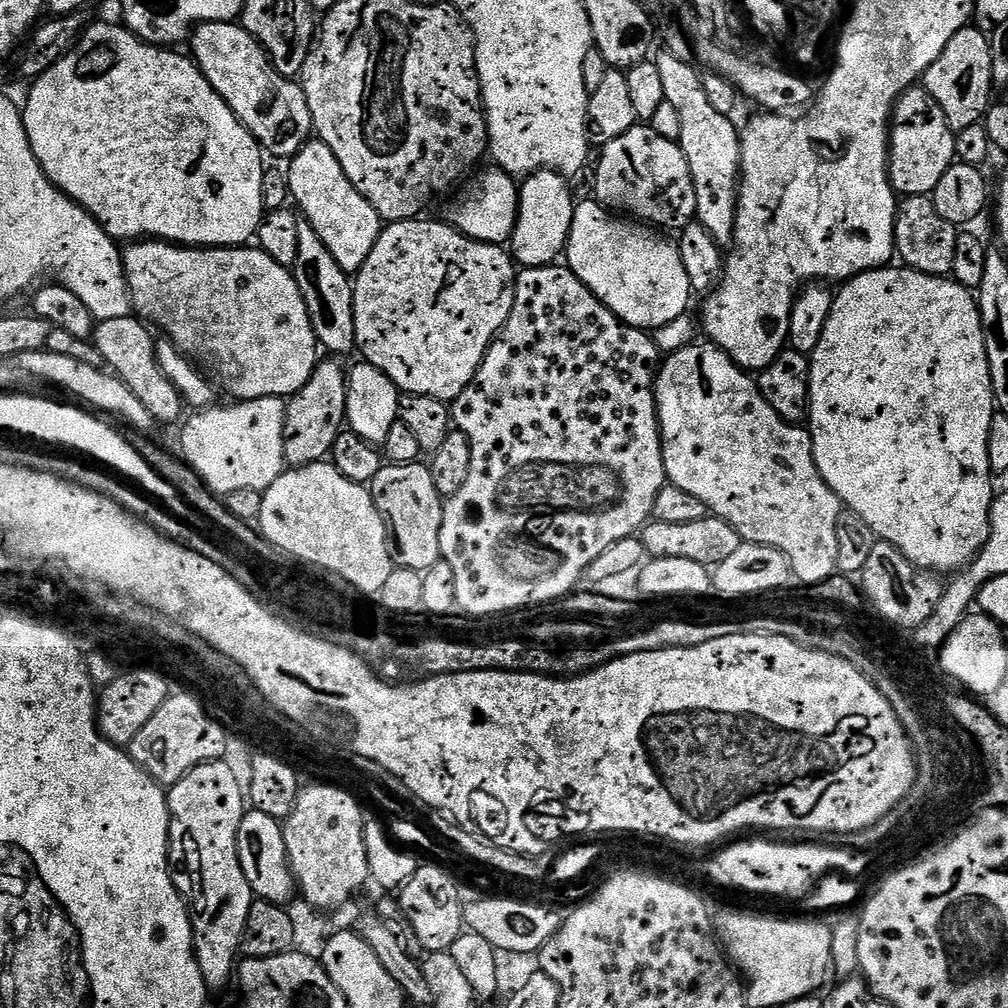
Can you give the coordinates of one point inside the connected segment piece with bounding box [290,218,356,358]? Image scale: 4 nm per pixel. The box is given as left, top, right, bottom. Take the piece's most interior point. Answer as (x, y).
(327, 290)

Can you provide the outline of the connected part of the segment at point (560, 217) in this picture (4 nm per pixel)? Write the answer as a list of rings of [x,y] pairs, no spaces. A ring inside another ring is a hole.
[[[545,170],[532,173],[519,185],[520,205],[516,211],[516,225],[510,241],[510,252],[517,265],[537,268],[555,264],[561,259],[568,247],[574,207],[568,184],[569,181],[560,173]]]

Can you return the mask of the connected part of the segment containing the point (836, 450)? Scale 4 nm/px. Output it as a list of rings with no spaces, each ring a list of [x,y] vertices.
[[[885,266],[864,272],[847,281],[841,287],[844,288],[841,292],[835,293],[826,330],[822,330],[822,342],[818,342],[816,349],[810,353],[812,373],[806,427],[812,434],[812,453],[816,469],[822,474],[830,490],[834,490],[841,505],[847,511],[858,514],[858,518],[862,518],[862,522],[866,522],[866,526],[874,530],[877,541],[897,548],[918,570],[927,570],[932,574],[956,574],[971,564],[991,534],[994,473],[990,466],[988,439],[990,422],[998,414],[998,409],[980,321],[980,305],[969,289],[963,288],[951,278],[927,276],[907,266],[892,267]]]

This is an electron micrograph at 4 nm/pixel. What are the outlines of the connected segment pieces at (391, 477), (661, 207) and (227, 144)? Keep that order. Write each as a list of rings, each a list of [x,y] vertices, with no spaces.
[[[385,463],[370,485],[372,500],[380,511],[380,517],[388,526],[394,541],[392,558],[397,568],[409,568],[415,572],[425,572],[442,557],[440,555],[440,535],[445,501],[434,490],[434,478],[427,463],[389,464]]]
[[[637,126],[603,145],[599,152],[594,193],[597,204],[660,230],[679,230],[696,219],[694,182],[677,141],[662,138],[650,126]]]
[[[89,23],[77,44],[56,65],[50,66],[41,76],[31,81],[32,89],[22,106],[31,149],[34,150],[48,180],[62,189],[70,199],[81,204],[100,223],[102,230],[106,230],[106,234],[117,242],[155,238],[181,246],[231,248],[247,245],[255,237],[265,213],[262,202],[262,178],[266,171],[265,153],[260,143],[248,133],[243,122],[230,110],[226,101],[210,86],[209,80],[201,74],[195,61],[187,55],[172,57],[168,52],[171,51],[167,47],[139,40],[123,23]]]

